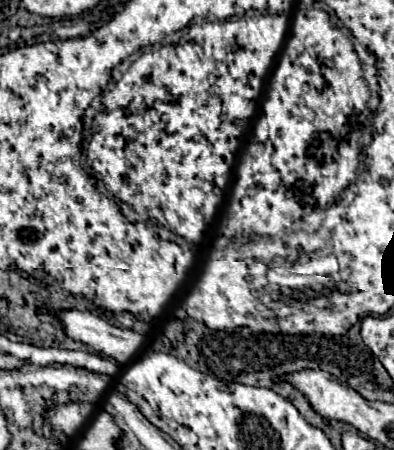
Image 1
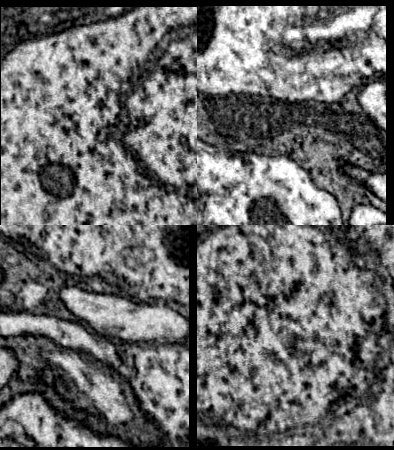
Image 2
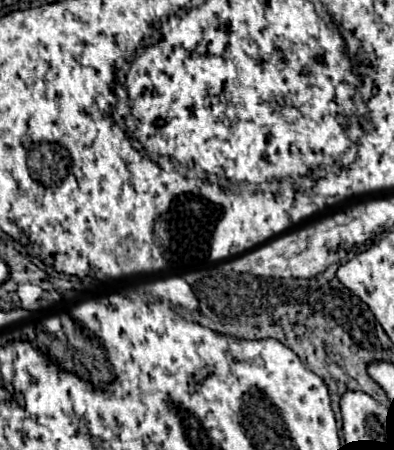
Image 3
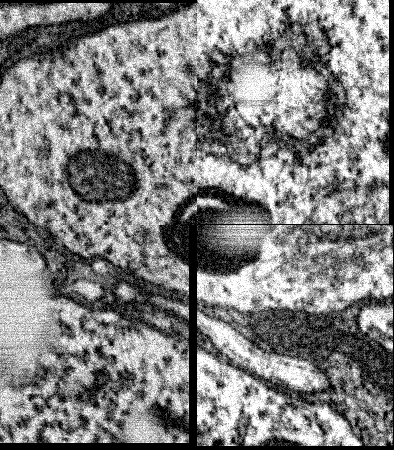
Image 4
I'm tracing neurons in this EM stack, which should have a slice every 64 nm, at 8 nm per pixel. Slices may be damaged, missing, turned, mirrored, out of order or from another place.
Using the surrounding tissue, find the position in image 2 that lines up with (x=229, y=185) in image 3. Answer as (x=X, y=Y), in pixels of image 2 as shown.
(x=245, y=423)

